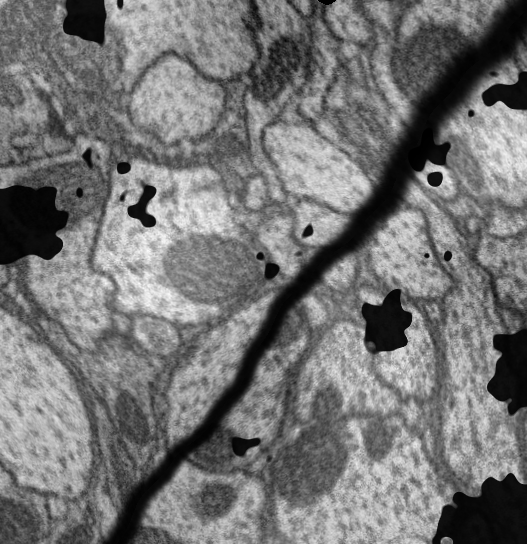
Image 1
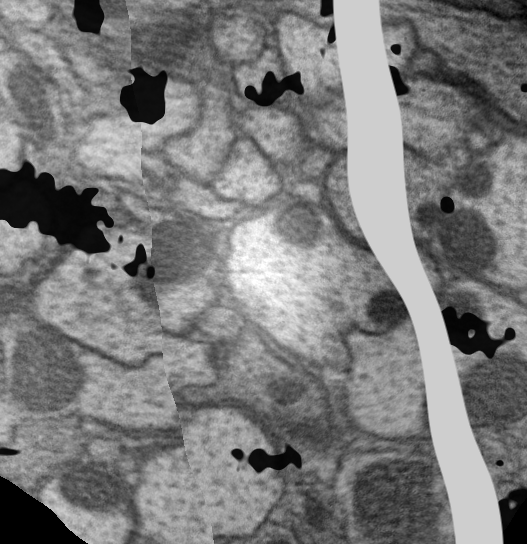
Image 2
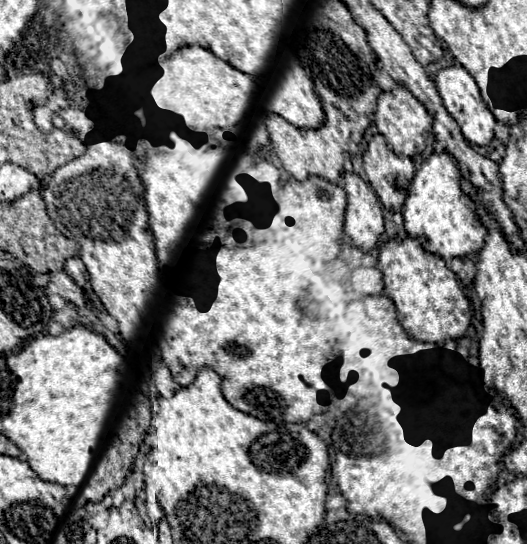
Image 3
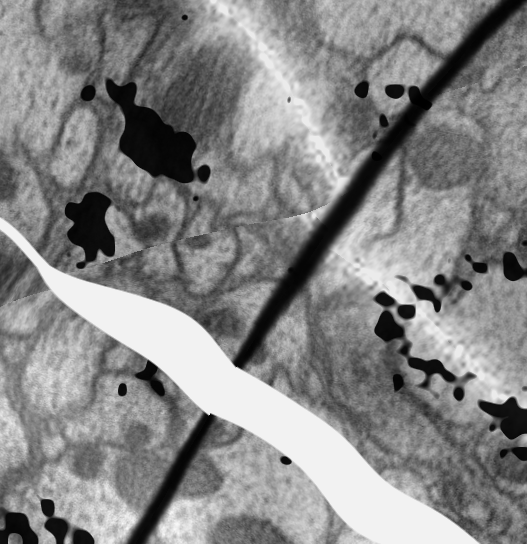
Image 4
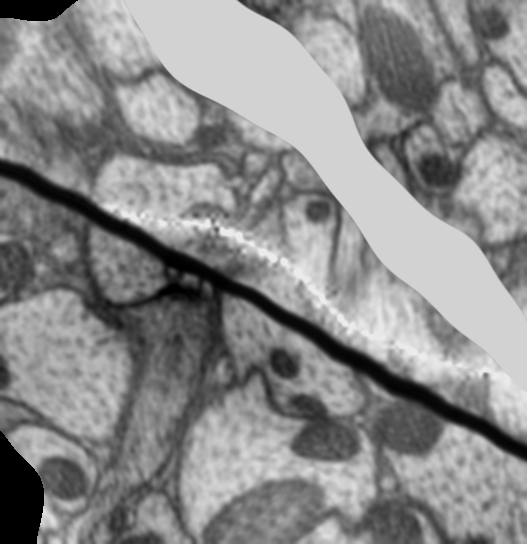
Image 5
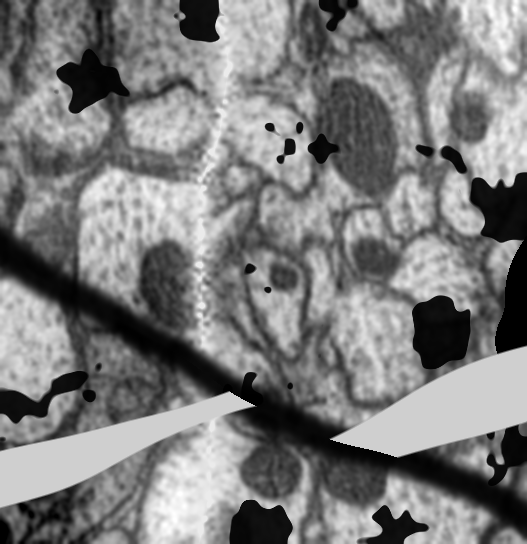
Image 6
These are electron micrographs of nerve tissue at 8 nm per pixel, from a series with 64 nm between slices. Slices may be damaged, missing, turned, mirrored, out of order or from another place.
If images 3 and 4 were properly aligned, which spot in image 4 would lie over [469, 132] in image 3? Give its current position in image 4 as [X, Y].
[76, 180]

